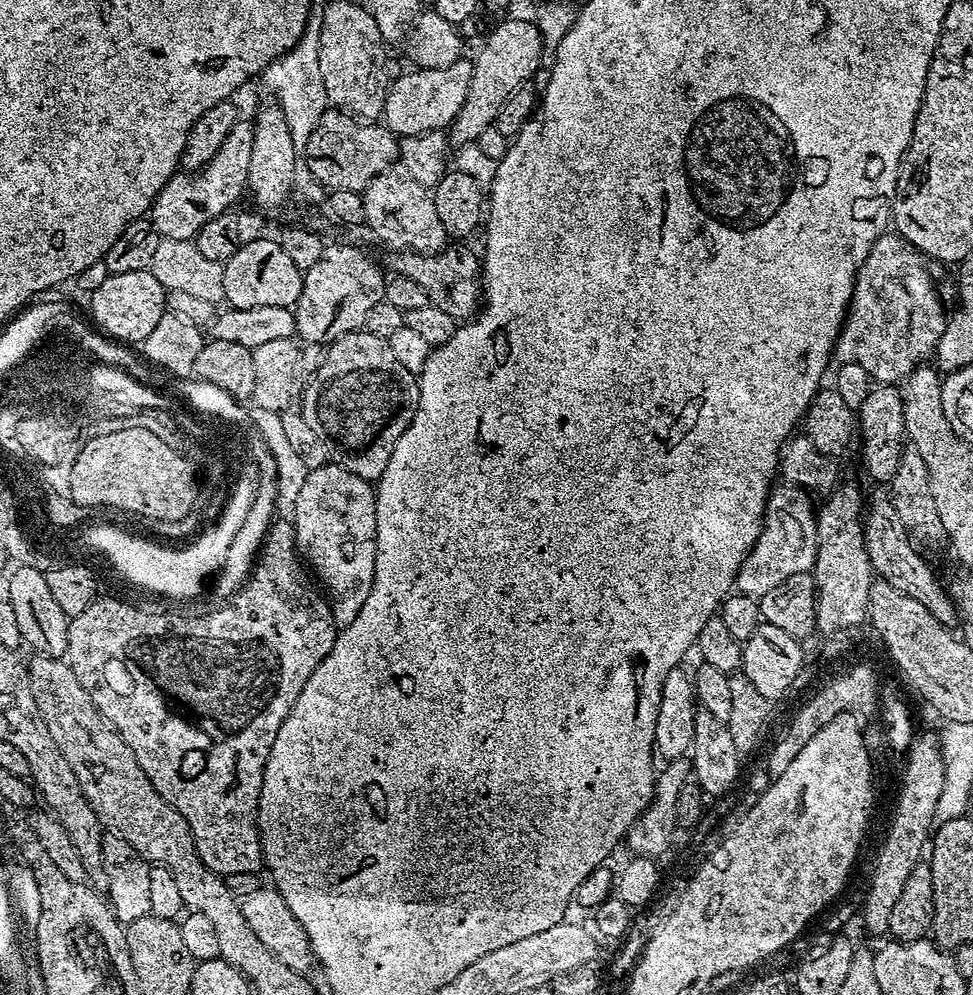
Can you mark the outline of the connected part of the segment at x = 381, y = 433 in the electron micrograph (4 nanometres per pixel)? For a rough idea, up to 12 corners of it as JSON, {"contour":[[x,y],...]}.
{"contour":[[387,336],[327,345],[314,419],[369,482],[420,409]]}

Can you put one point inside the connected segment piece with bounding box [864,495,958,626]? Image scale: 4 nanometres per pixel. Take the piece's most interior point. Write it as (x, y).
(895, 560)

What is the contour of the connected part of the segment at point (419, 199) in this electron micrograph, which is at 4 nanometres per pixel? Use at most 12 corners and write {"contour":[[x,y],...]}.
{"contour":[[406,167],[364,187],[366,224],[392,249],[439,252],[450,233]]}

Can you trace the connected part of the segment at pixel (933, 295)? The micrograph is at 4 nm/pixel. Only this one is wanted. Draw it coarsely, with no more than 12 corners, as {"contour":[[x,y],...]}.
{"contour":[[895,230],[856,275],[834,356],[899,385],[949,317]]}

